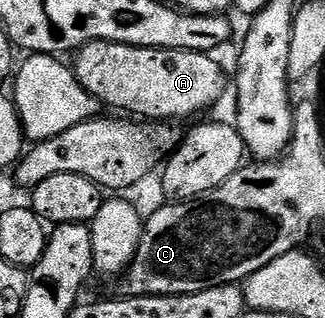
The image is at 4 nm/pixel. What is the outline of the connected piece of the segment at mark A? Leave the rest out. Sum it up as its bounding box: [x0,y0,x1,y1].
[72,40,226,122]

